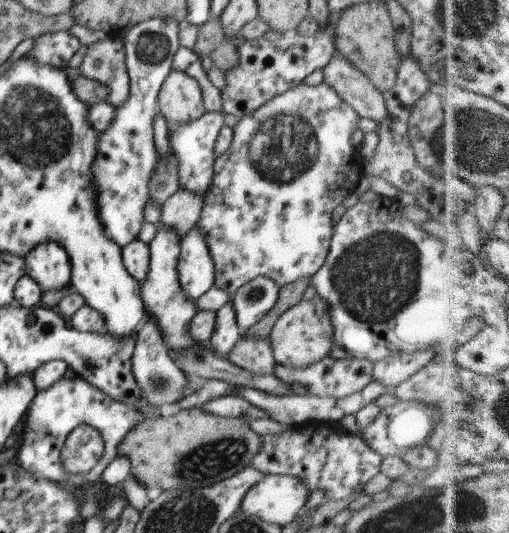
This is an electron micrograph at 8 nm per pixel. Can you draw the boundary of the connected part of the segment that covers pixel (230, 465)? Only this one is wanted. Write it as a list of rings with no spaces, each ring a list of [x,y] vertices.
[[[186,409],[170,417],[146,416],[124,437],[117,453],[130,459],[131,475],[145,488],[162,485],[162,490],[198,489],[224,481],[250,466],[260,445],[261,437],[250,429],[244,416],[226,419],[200,409]]]

